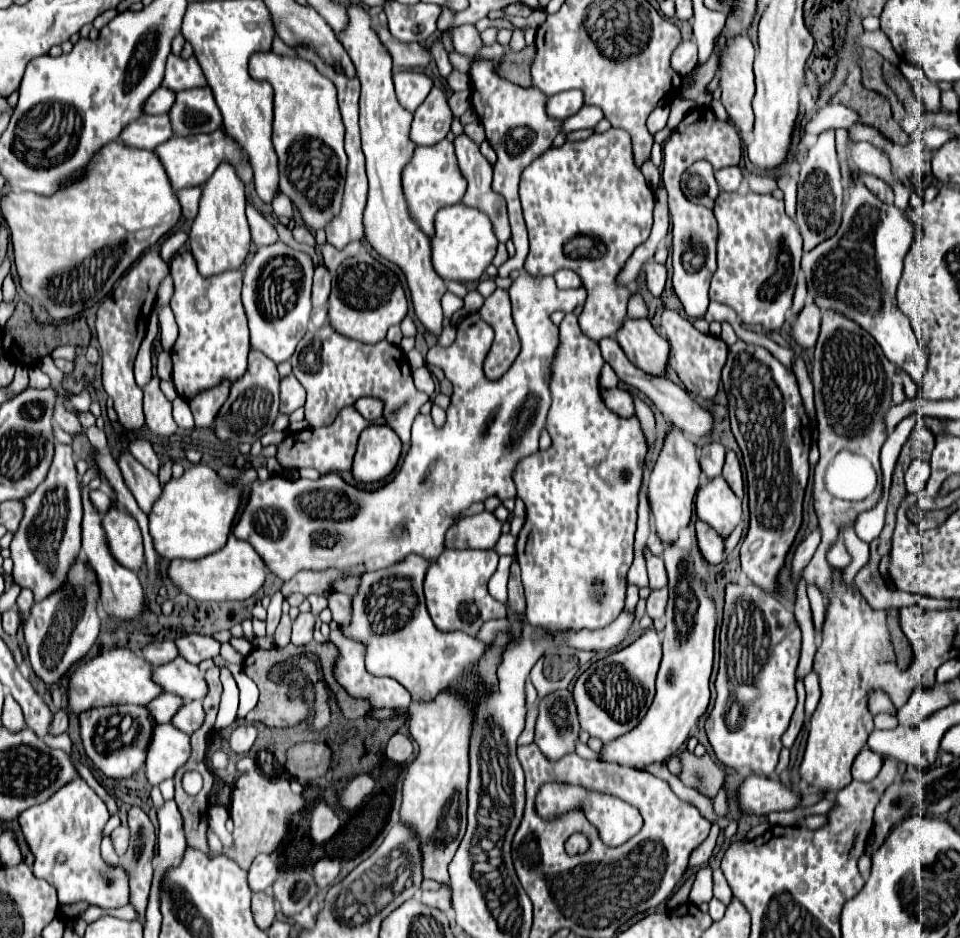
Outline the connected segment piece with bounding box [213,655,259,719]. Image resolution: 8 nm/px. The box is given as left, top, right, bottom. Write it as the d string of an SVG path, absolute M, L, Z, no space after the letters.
M220 655L214 657L213 662L219 669L221 669L221 667L227 667L233 671L235 681L237 681L237 685L239 685L239 711L237 711L237 717L243 719L243 717L257 705L257 697L259 697L257 685L243 673L243 669L241 669L239 665L229 663Z

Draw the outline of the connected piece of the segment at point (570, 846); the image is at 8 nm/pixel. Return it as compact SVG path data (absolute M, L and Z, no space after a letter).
M573 833L565 841L565 851L569 855L581 855L581 853L585 853L585 849L589 849L589 839L583 833Z

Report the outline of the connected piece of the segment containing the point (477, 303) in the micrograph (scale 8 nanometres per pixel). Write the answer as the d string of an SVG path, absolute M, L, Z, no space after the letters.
M469 283L469 293L467 293L467 297L463 299L465 301L465 311L467 313L475 313L475 311L479 311L481 309L481 305L483 305L483 297L473 289L475 287L475 283Z

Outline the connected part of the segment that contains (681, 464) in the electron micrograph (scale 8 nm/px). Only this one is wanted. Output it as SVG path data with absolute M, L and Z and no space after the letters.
M671 425L671 429L665 435L663 449L649 477L649 503L655 517L653 529L665 545L673 543L677 539L677 533L689 525L693 515L695 493L699 487L699 477L701 477L701 465L697 457L697 445L689 437L685 437L685 433L679 427Z

